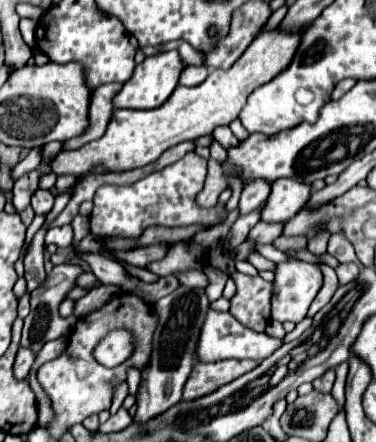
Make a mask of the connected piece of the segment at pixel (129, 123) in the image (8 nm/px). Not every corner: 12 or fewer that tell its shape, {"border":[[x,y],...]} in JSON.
{"border":[[260,33],[228,71],[162,107],[116,109],[106,133],[58,151],[80,177],[154,163],[228,125],[292,61],[300,33]]}

